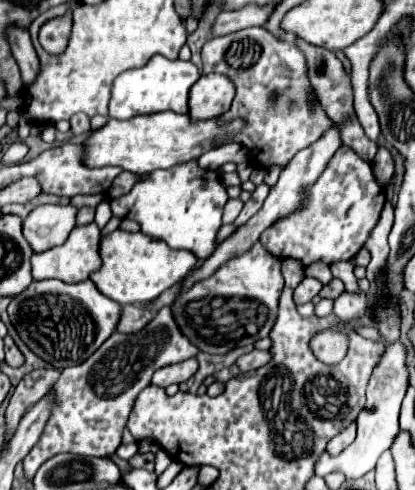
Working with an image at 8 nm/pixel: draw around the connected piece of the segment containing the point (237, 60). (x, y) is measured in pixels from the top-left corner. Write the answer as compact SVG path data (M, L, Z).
M258 26L244 28L240 32L208 40L202 48L202 62L204 62L204 74L220 72L236 84L236 98L230 110L222 118L230 120L230 118L242 116L248 120L248 126L232 142L238 142L248 148L250 162L256 164L256 168L266 168L270 164L280 164L284 168L296 152L316 142L322 136L322 132L332 126L332 120L324 114L318 102L316 102L316 112L312 112L306 102L306 90L310 88L310 82L306 76L306 62L302 52L292 42L276 40L264 28L258 28Z

